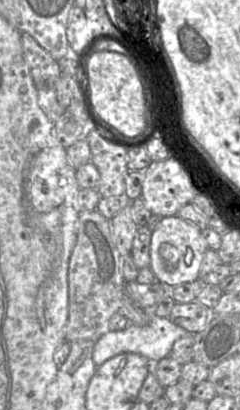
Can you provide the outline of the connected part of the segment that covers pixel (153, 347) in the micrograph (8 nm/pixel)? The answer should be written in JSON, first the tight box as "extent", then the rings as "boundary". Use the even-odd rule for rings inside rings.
{"extent":[92,317,191,366],"boundary":[[[153,317],[147,324],[132,324],[125,329],[113,330],[101,336],[94,342],[92,358],[99,366],[119,354],[136,353],[145,357],[150,363],[157,362],[169,356],[176,340],[189,334],[191,333],[173,323],[169,318]]]}

